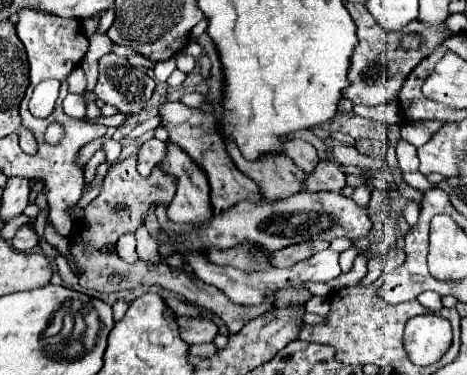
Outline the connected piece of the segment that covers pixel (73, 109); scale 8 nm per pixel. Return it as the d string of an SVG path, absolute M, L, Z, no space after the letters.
M69 93L62 103L63 110L70 117L82 119L86 115L85 98L80 94Z

